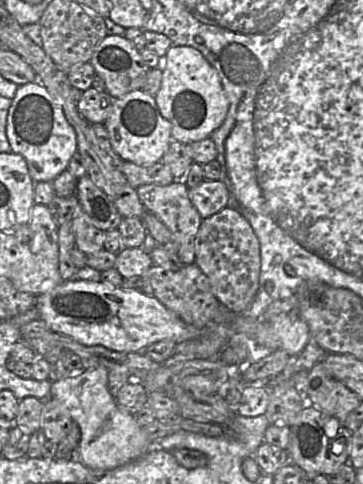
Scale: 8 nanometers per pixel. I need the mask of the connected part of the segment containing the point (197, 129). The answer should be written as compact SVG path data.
M171 45L163 61L161 86L154 98L160 114L172 125L172 140L190 144L210 138L228 112L228 98L217 71L190 46Z

